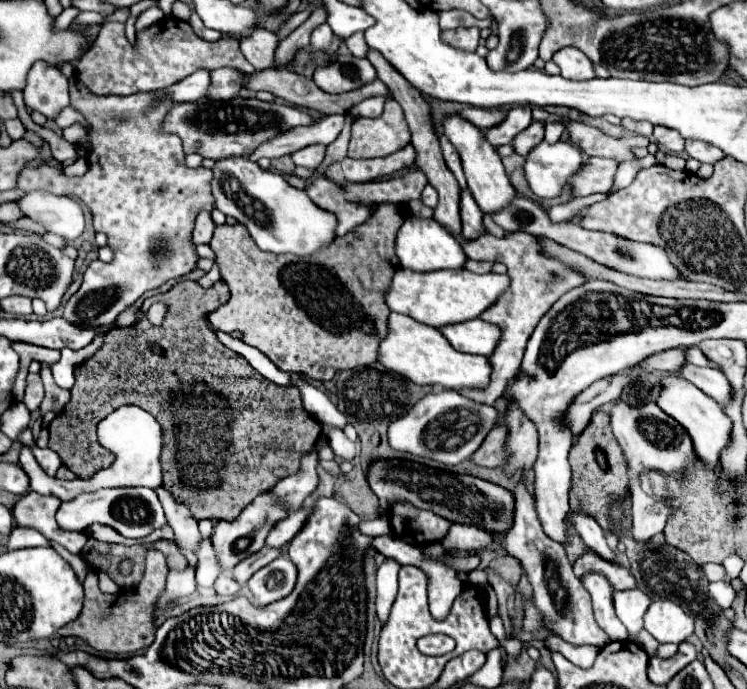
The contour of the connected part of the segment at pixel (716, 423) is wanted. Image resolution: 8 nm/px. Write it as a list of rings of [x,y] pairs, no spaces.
[[[677,375],[663,377],[663,391],[657,399],[657,405],[667,415],[675,417],[675,421],[679,421],[687,429],[687,433],[691,433],[691,439],[695,441],[695,451],[699,453],[699,459],[707,467],[713,467],[713,469],[719,467],[721,453],[731,441],[731,419],[721,409],[721,405],[717,401],[713,401],[711,397],[707,397],[701,389],[697,389],[695,385],[691,385],[689,381],[681,379]]]

